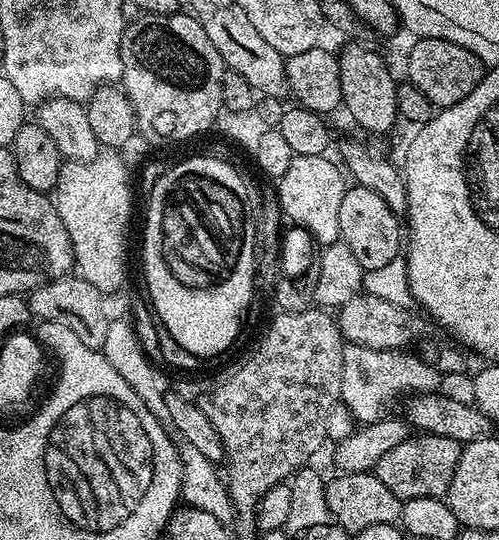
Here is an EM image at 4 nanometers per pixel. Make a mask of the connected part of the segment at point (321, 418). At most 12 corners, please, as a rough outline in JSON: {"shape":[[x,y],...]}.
{"shape":[[321,307],[278,311],[197,398],[235,514],[311,464],[342,395]]}

